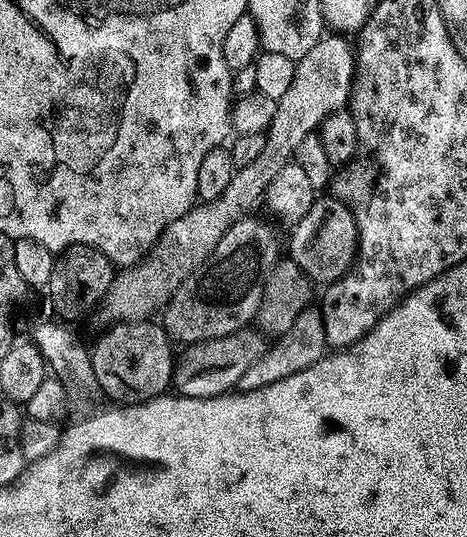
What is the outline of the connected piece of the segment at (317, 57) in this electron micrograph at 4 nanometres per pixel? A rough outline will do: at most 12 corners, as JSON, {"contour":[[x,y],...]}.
{"contour":[[325,34],[296,61],[261,153],[216,200],[115,273],[121,321],[163,309],[226,230],[349,103],[356,55]]}

